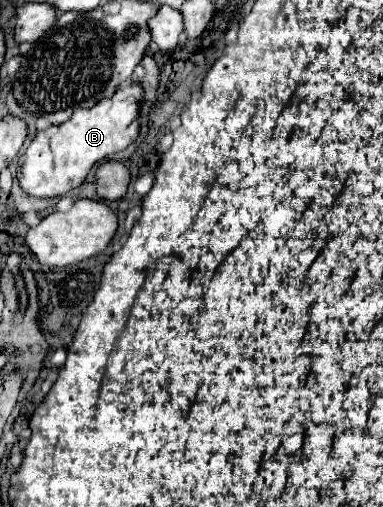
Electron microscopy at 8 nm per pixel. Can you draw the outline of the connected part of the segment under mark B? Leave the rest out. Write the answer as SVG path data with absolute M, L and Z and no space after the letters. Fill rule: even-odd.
M129 84L119 88L111 98L103 98L89 110L75 110L73 116L57 126L49 126L33 138L25 154L19 158L19 186L35 198L63 196L83 184L89 170L109 154L125 150L139 132L137 112L141 102L141 86Z

